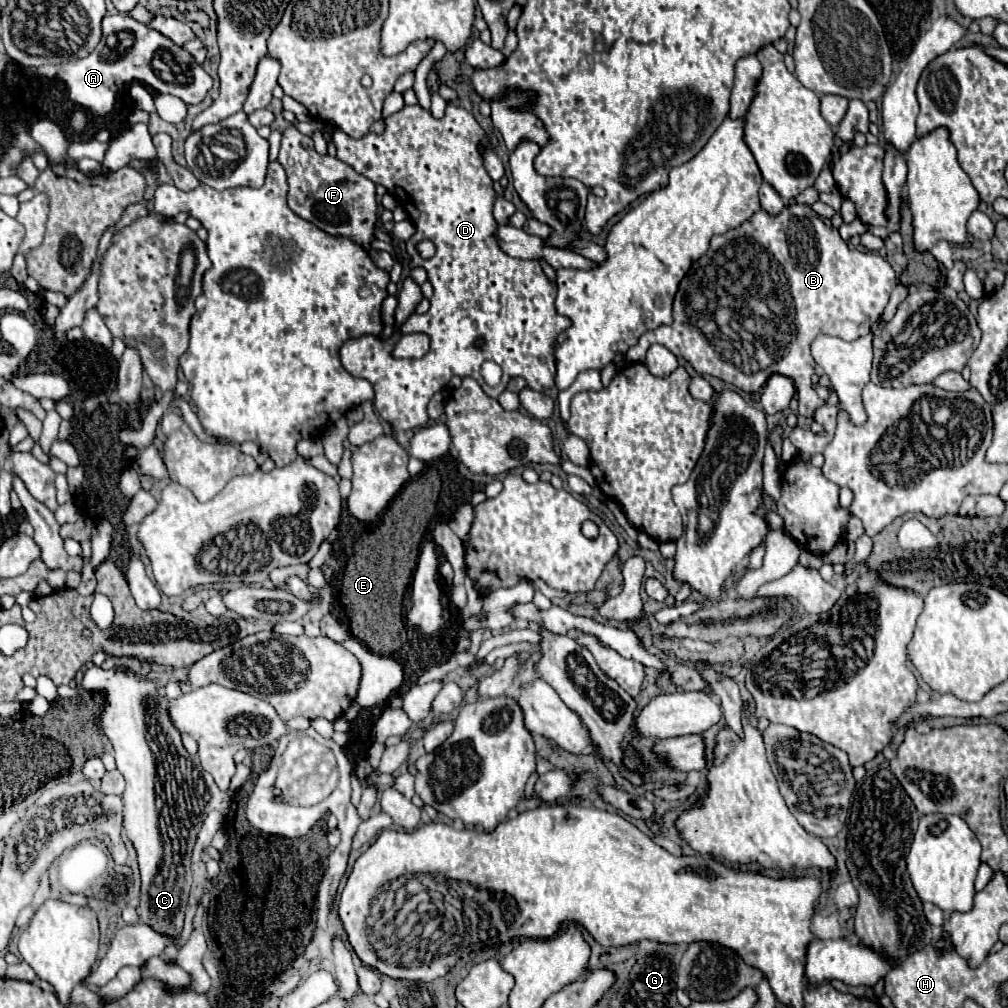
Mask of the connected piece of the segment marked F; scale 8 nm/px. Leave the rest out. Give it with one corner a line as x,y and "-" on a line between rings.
293,124
283,132
279,164
285,168
289,178
287,204
299,218
315,224
331,236
347,238
363,250
371,250
377,228
377,198
375,184
369,178
361,176
339,158
317,154
313,140
301,134

